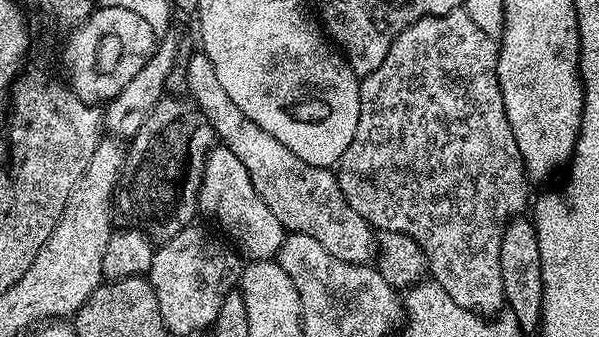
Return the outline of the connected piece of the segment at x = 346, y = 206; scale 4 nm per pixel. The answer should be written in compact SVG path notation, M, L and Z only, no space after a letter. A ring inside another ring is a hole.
M196 51L189 57L186 77L188 96L197 102L203 115L207 115L216 140L229 148L243 166L247 167L247 174L250 175L255 191L259 193L260 199L263 199L286 231L311 235L311 239L323 243L323 247L327 247L327 251L331 251L335 259L343 259L349 265L364 265L374 260L375 230L365 222L363 215L359 215L359 211L355 211L355 207L351 207L351 203L347 203L337 182L336 172L332 168L324 169L315 167L311 163L303 163L303 159L299 159L299 155L294 155L292 151L287 151L287 147L283 147L279 139L267 135L267 131L263 131L259 123L251 123L251 119L247 119L247 115L243 115L243 111L239 111L239 107L235 107L235 103L231 103L230 96L223 91L211 59L205 52Z

